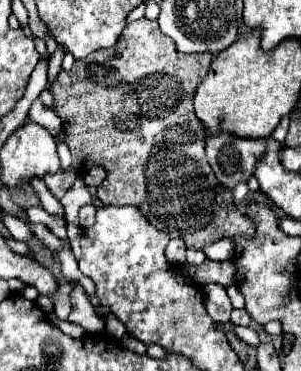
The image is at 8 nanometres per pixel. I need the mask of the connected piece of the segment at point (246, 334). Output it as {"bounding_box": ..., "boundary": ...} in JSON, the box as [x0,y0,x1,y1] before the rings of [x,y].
{"bounding_box":[235,326,259,346],"boundary":[[[239,326],[239,328],[235,328],[235,332],[237,332],[237,336],[239,336],[243,342],[247,342],[247,344],[251,344],[251,346],[257,346],[257,344],[259,344],[259,336],[257,336],[257,332],[255,332],[253,328],[243,328],[243,326]]]}

